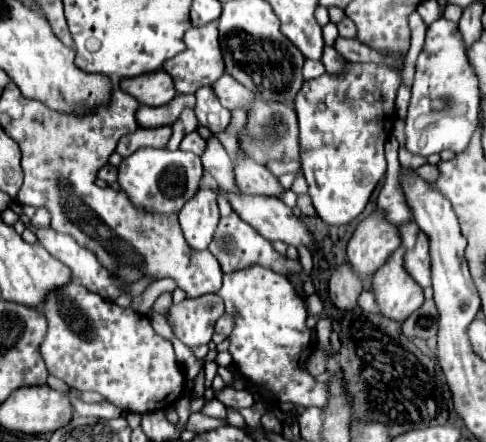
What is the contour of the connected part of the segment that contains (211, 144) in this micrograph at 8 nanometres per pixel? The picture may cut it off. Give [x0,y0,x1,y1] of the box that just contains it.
[202,136,240,194]

